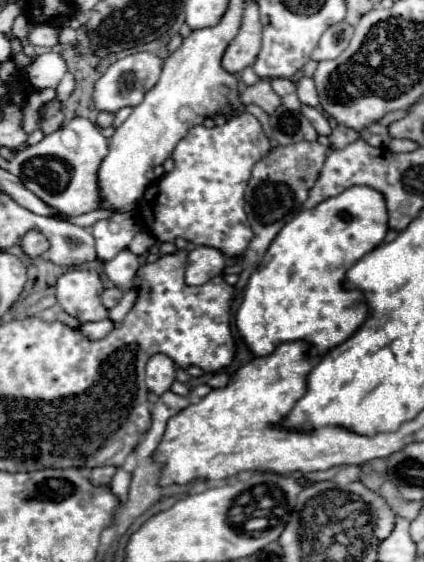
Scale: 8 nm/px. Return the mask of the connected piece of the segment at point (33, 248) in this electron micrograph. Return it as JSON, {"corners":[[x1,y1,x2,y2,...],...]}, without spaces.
{"corners":[[27,231,21,239,19,239,19,247,23,249,23,253,31,259,41,257,47,251,47,239,39,233,39,231]]}

